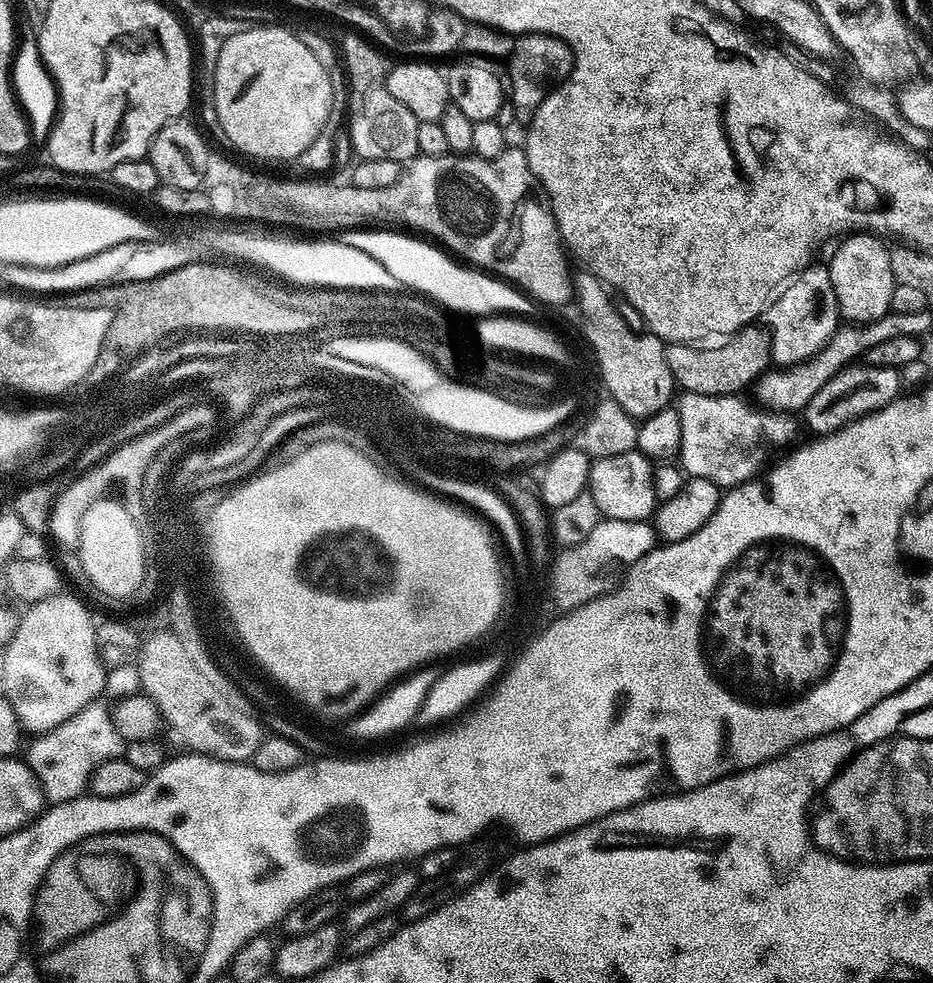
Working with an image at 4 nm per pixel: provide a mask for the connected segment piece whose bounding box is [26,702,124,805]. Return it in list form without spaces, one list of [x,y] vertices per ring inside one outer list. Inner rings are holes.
[[[93,702],[54,730],[37,735],[26,755],[26,763],[40,782],[47,803],[61,804],[85,793],[95,768],[104,761],[117,759],[124,741],[114,726],[109,707]]]

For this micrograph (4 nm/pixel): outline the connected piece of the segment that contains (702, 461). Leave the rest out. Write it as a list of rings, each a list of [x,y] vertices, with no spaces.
[[[684,392],[681,397],[680,403],[678,400],[682,426],[681,446],[678,455],[679,467],[689,477],[706,478],[706,482],[714,482],[721,490],[736,488],[739,484],[753,479],[769,463],[768,455],[775,448],[785,447],[784,449],[787,449],[793,443],[791,440],[796,436],[796,424],[792,421],[795,419],[791,415],[773,414],[771,411],[761,410],[759,407],[756,407],[757,409],[751,408],[746,401],[740,400],[744,398],[739,395],[707,396],[706,394]]]

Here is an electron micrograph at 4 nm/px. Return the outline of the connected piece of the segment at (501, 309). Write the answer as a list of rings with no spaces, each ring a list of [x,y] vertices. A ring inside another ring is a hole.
[[[344,230],[339,233],[338,238],[346,246],[354,246],[363,253],[370,254],[386,270],[394,274],[402,286],[412,286],[418,292],[425,292],[426,295],[433,296],[438,303],[445,304],[456,312],[477,312],[480,318],[489,314],[519,314],[524,318],[533,315],[531,314],[533,301],[523,291],[517,290],[511,283],[495,275],[457,262],[447,251],[441,250],[427,239],[417,238],[400,230],[360,231],[364,230]]]

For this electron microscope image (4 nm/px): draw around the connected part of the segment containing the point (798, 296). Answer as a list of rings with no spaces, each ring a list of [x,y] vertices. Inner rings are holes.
[[[816,262],[799,273],[765,312],[764,322],[772,333],[772,359],[777,365],[788,367],[817,353],[840,324],[839,308],[827,265]]]

